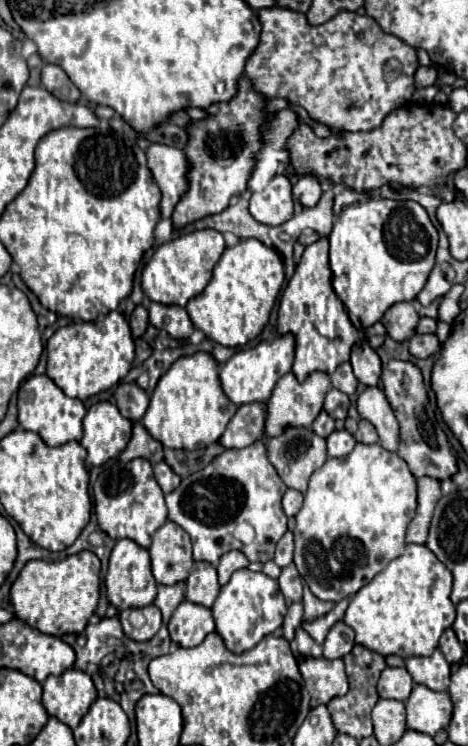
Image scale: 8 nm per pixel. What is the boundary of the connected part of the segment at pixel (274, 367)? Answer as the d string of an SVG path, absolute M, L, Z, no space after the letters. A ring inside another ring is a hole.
M276 336L272 342L260 342L258 346L250 350L236 352L226 364L220 366L220 382L224 394L236 404L252 404L252 402L266 402L270 398L272 388L276 382L290 372L294 362L294 338L288 336Z

